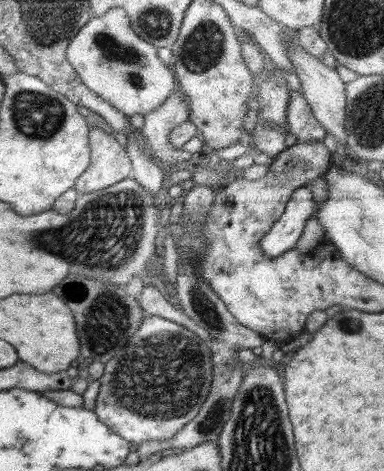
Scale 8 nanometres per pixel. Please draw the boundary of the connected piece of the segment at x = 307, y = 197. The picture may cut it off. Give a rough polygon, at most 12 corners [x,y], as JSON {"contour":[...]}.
{"contour":[[300,187],[260,239],[267,257],[295,248],[316,209],[313,193]]}

